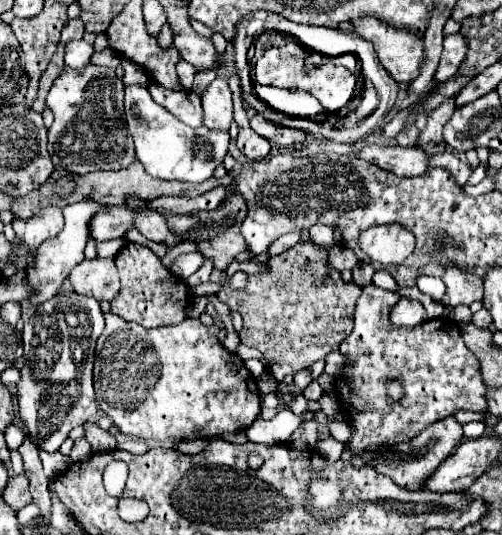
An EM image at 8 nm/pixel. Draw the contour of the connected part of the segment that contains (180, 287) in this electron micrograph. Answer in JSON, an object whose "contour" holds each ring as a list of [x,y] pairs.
{"contour":[[[126,243],[124,249],[116,255],[116,267],[120,271],[122,289],[110,303],[112,313],[124,317],[126,321],[140,323],[146,329],[176,325],[188,317],[186,315],[186,309],[190,305],[188,285],[182,279],[174,277],[148,247],[142,247],[138,243]]]}

